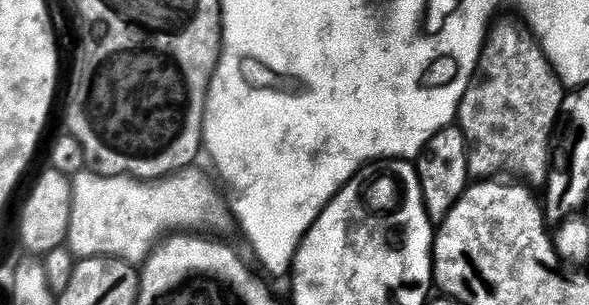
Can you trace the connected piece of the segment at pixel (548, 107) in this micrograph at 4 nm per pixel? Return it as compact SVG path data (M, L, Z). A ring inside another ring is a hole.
M494 24L490 28L477 61L477 71L457 108L456 124L463 131L469 148L470 178L497 179L502 176L500 173L510 173L513 176L510 178L526 186L541 187L548 182L551 172L549 136L557 117L559 121L562 116L561 104L565 101L567 89L537 44L536 37L528 28L517 25Z

